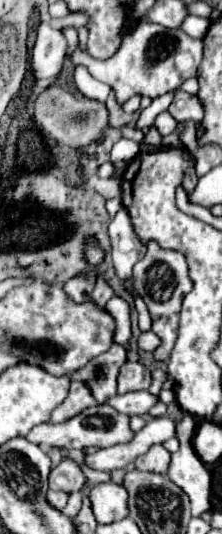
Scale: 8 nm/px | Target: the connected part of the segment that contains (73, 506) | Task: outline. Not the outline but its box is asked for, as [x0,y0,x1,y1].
[62,489,84,517]

